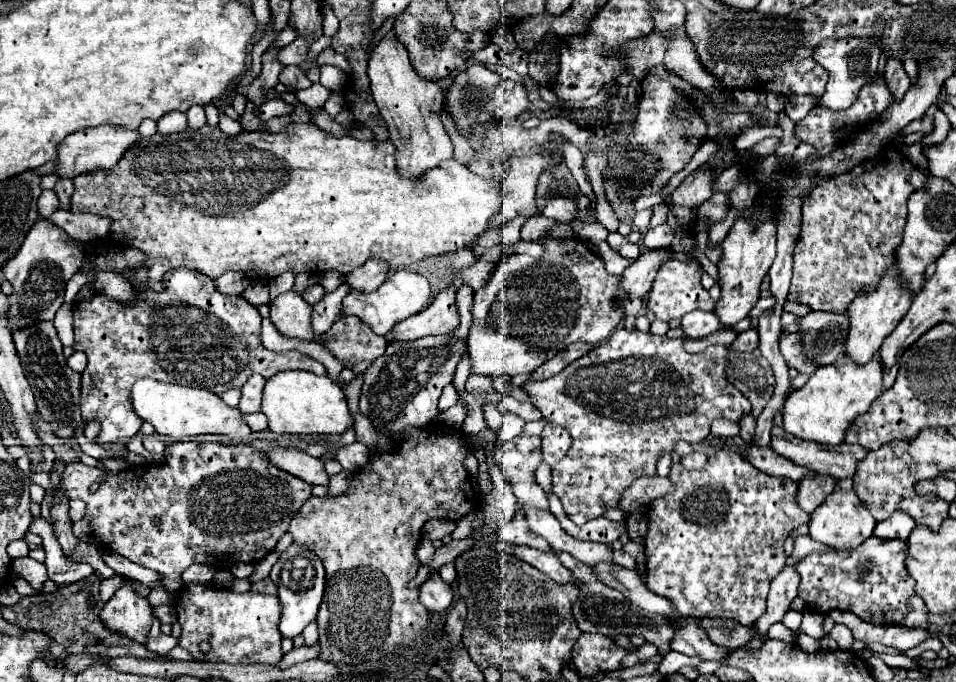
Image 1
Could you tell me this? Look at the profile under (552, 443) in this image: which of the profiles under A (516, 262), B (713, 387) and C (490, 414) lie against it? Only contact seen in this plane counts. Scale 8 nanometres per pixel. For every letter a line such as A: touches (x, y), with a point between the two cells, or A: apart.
A: apart
B: touches (569, 435)
C: apart

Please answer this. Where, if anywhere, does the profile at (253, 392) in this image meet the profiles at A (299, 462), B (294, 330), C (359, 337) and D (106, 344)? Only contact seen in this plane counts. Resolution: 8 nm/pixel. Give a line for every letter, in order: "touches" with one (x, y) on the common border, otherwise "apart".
A: apart
B: apart
C: apart
D: touches (252, 375)

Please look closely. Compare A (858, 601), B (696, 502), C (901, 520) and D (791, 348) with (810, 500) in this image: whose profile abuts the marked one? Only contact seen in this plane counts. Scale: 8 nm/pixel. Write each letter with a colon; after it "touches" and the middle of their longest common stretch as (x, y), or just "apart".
A: apart
B: touches (797, 502)
C: apart
D: apart

